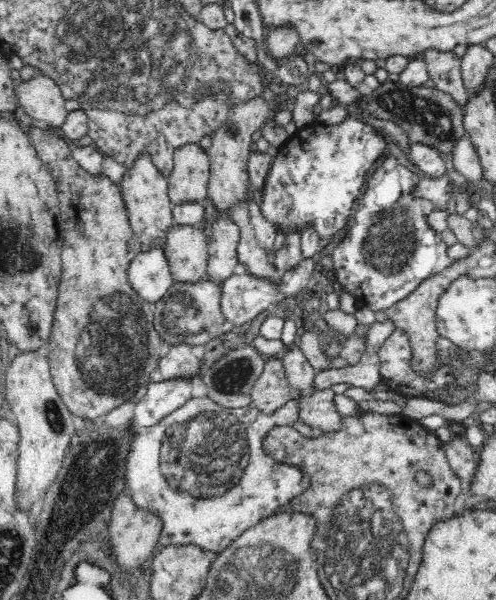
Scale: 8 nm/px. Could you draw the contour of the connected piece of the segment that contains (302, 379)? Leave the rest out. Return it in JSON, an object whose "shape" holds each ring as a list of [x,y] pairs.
{"shape":[[[296,346],[288,348],[282,359],[285,374],[290,386],[300,392],[301,397],[311,396],[315,392],[315,367],[304,356],[304,352]]]}

